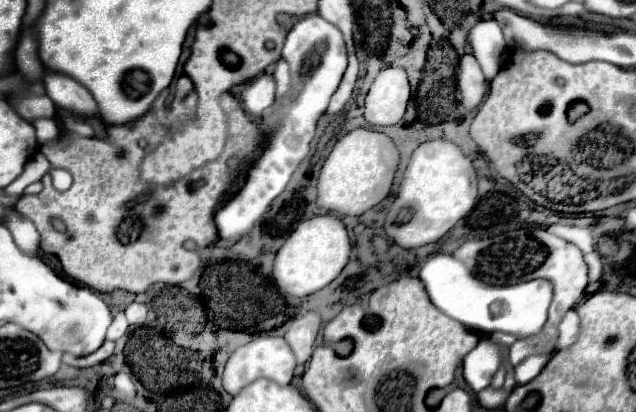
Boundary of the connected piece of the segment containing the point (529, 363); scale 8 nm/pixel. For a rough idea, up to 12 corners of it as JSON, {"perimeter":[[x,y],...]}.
{"perimeter":[[531,354],[515,366],[517,384],[531,382],[551,354]]}

